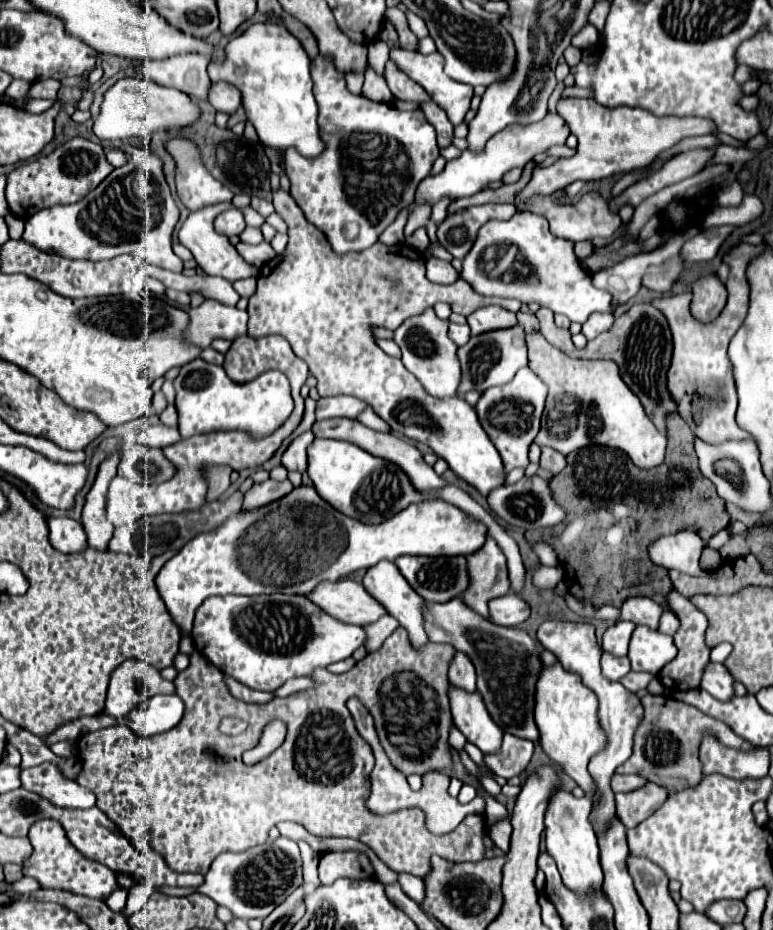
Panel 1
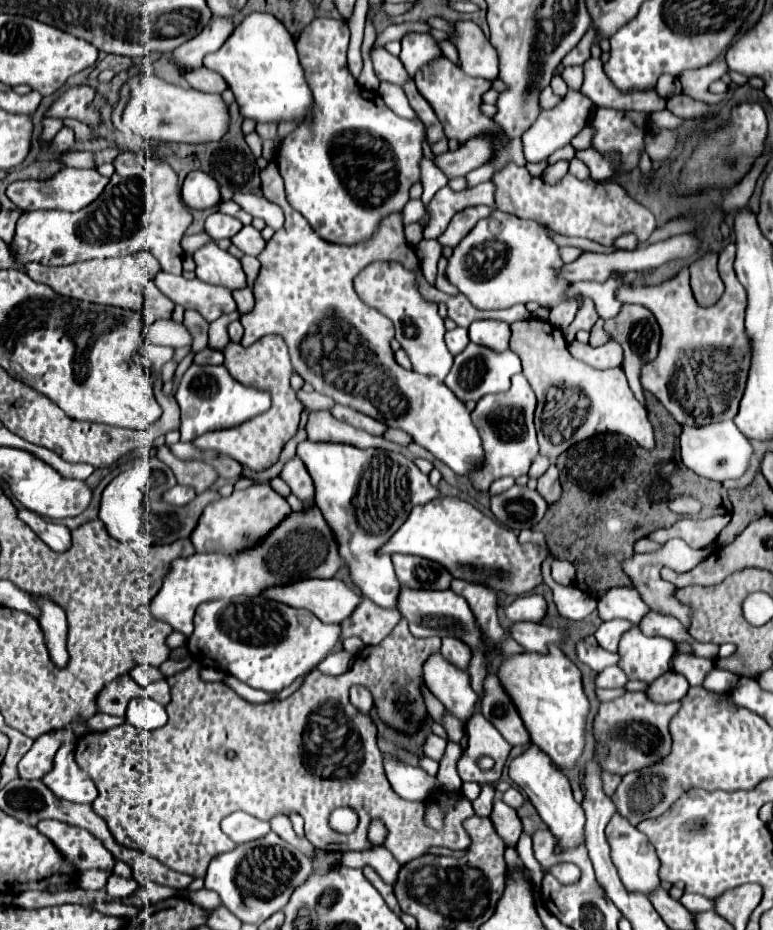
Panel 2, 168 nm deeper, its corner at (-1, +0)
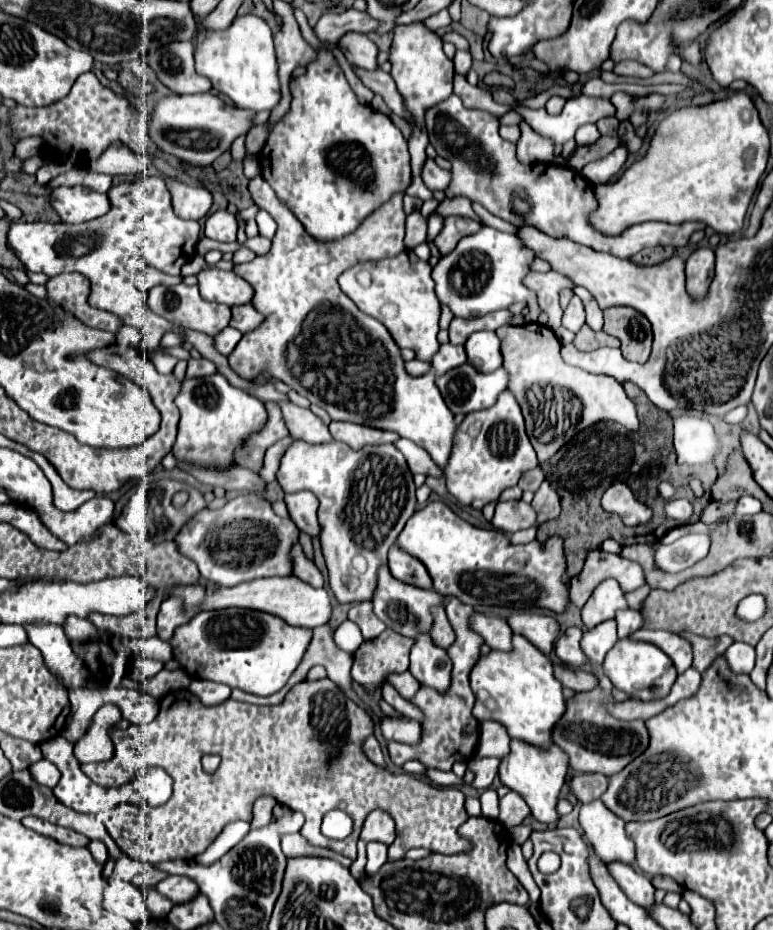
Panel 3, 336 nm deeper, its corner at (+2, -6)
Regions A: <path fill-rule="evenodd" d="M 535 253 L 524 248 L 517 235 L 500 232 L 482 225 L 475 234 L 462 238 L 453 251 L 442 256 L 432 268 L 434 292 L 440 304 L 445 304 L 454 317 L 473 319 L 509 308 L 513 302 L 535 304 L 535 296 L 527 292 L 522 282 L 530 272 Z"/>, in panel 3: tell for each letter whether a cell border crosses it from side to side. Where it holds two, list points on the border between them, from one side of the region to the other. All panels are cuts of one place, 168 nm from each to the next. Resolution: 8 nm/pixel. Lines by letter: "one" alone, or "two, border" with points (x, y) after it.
A: one

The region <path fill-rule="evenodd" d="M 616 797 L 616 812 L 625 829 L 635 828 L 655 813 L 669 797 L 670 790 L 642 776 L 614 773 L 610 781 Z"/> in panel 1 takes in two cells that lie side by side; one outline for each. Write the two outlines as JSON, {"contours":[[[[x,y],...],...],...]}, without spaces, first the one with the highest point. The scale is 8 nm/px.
{"contours":[[[[614,773],[610,781],[611,791],[616,796],[618,793],[631,792],[631,790],[640,789],[648,780],[634,774],[625,775]]],[[[650,781],[640,789],[618,793],[615,796],[617,817],[625,829],[635,828],[655,813],[669,795],[670,790]]]]}

